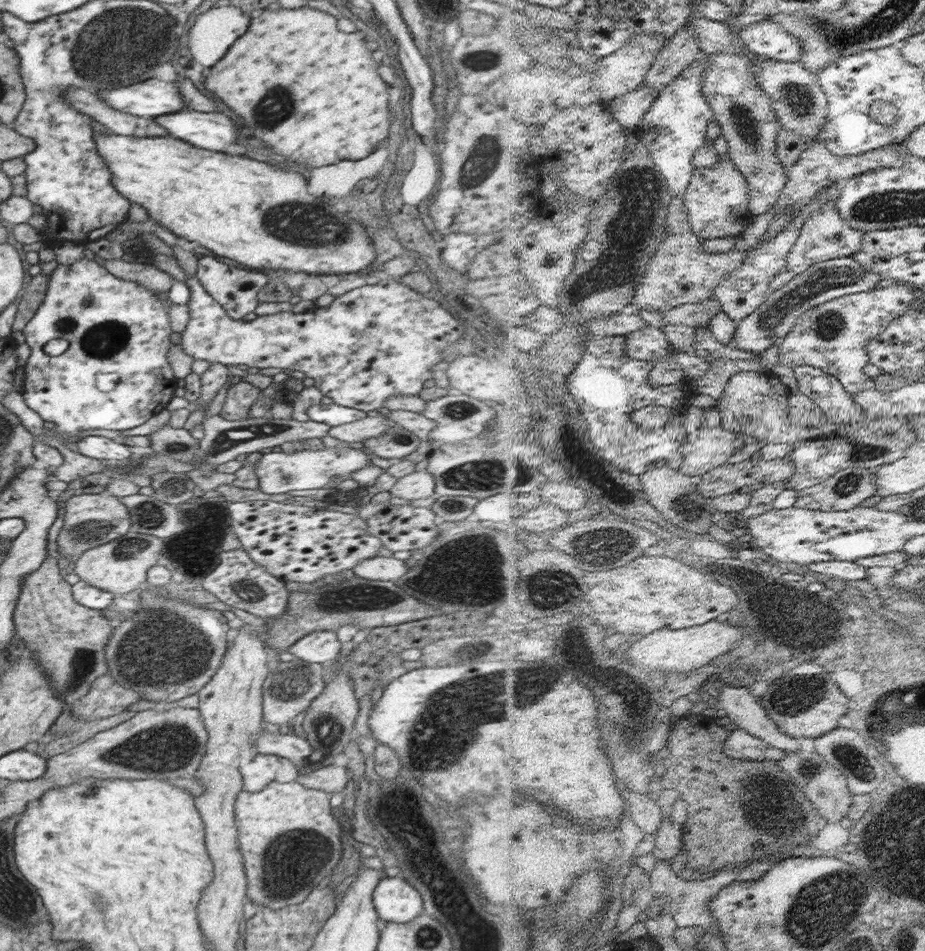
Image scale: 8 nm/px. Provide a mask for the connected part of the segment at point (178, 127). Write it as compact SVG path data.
M190 109L153 118L156 124L173 137L200 149L222 152L224 146L236 142L232 120L218 112L198 112Z

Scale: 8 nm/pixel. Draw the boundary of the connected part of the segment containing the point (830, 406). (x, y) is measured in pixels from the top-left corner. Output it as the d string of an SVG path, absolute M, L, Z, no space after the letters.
M812 366L799 367L795 371L800 393L811 397L829 422L854 425L865 418L864 409L837 376Z

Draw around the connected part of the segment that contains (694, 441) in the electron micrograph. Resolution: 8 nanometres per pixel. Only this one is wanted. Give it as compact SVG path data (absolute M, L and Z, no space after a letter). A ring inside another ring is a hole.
M726 423L710 428L699 426L697 430L690 432L682 445L681 453L685 458L680 470L698 478L722 464L726 464L734 454L742 452L746 442L734 430L730 430Z

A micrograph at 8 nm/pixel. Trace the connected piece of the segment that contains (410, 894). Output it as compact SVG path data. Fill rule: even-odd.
M402 876L380 879L373 892L373 905L381 923L404 924L418 917L424 911L418 892Z

